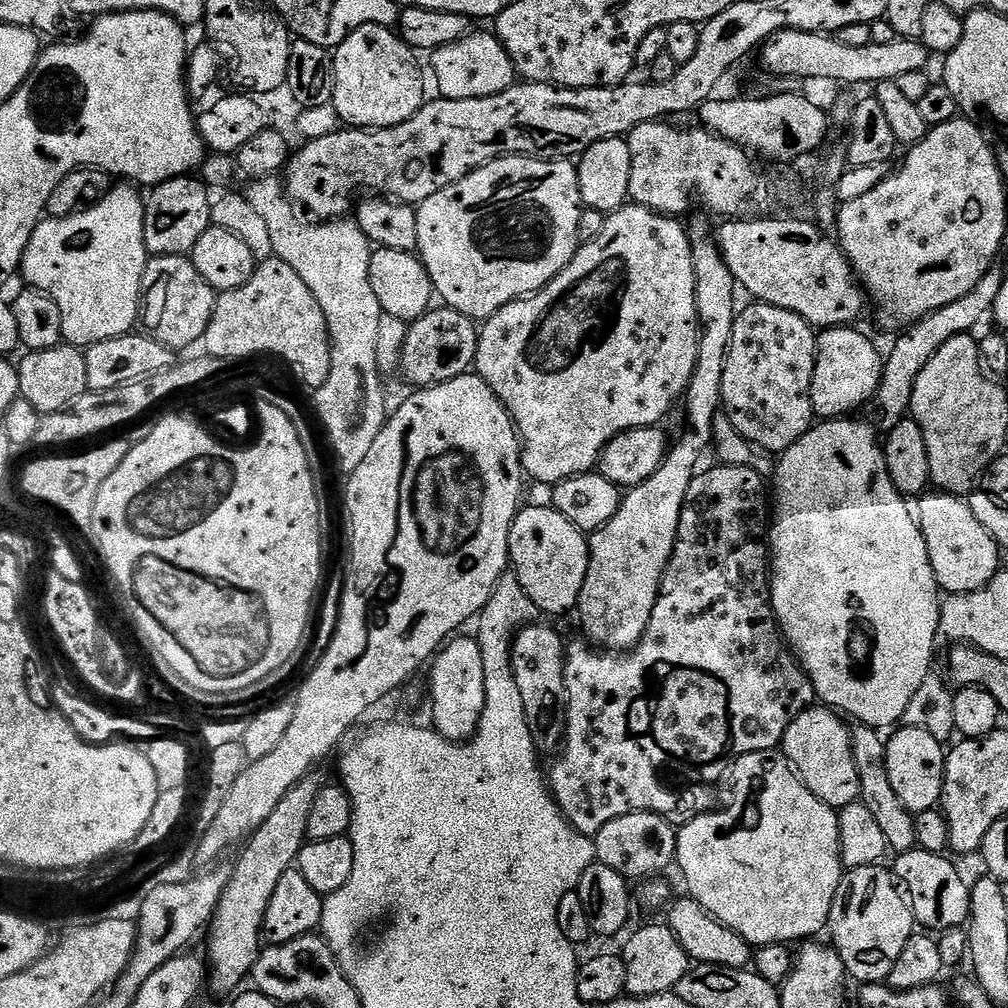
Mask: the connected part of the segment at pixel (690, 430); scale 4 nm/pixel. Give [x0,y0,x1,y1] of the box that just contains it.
[578,216,738,653]

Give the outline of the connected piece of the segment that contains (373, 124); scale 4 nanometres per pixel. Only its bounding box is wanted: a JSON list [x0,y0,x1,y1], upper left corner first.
[331,24,426,130]

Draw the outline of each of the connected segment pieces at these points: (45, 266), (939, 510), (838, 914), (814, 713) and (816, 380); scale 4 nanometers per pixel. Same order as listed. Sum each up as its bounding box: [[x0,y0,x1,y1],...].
[[19,183,150,350],[919,491,1002,593],[830,863,914,984],[782,706,860,810],[812,326,884,420]]

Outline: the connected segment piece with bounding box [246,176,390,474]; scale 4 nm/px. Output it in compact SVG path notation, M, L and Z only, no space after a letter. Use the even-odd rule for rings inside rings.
M267 176L261 180L253 180L247 185L246 197L269 226L270 239L273 242L275 259L286 262L292 267L302 282L310 286L310 294L318 298L318 306L322 306L322 314L328 327L330 350L330 378L315 389L316 412L320 415L320 424L328 431L328 440L332 443L332 452L340 459L340 468L344 474L350 474L362 466L362 458L370 454L370 446L374 446L374 438L384 429L384 421L390 415L390 407L384 401L384 384L378 366L378 322L385 316L382 306L378 306L378 298L370 286L370 258L374 251L371 240L362 234L359 224L348 218L337 218L327 222L303 224L296 220L297 209L286 195L286 189L276 176Z

